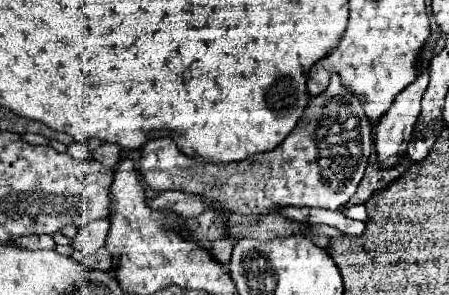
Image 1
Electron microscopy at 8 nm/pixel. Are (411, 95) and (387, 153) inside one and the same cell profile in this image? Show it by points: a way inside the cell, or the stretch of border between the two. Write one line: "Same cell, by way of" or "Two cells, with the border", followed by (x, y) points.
Same cell, by way of (393, 115), (381, 142)

